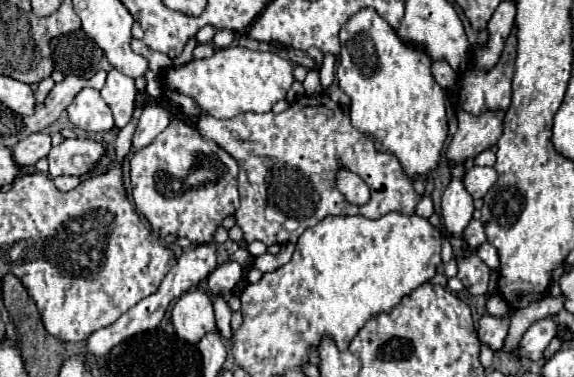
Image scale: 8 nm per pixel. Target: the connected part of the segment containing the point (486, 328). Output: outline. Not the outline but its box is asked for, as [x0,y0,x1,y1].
[477,313,509,351]

